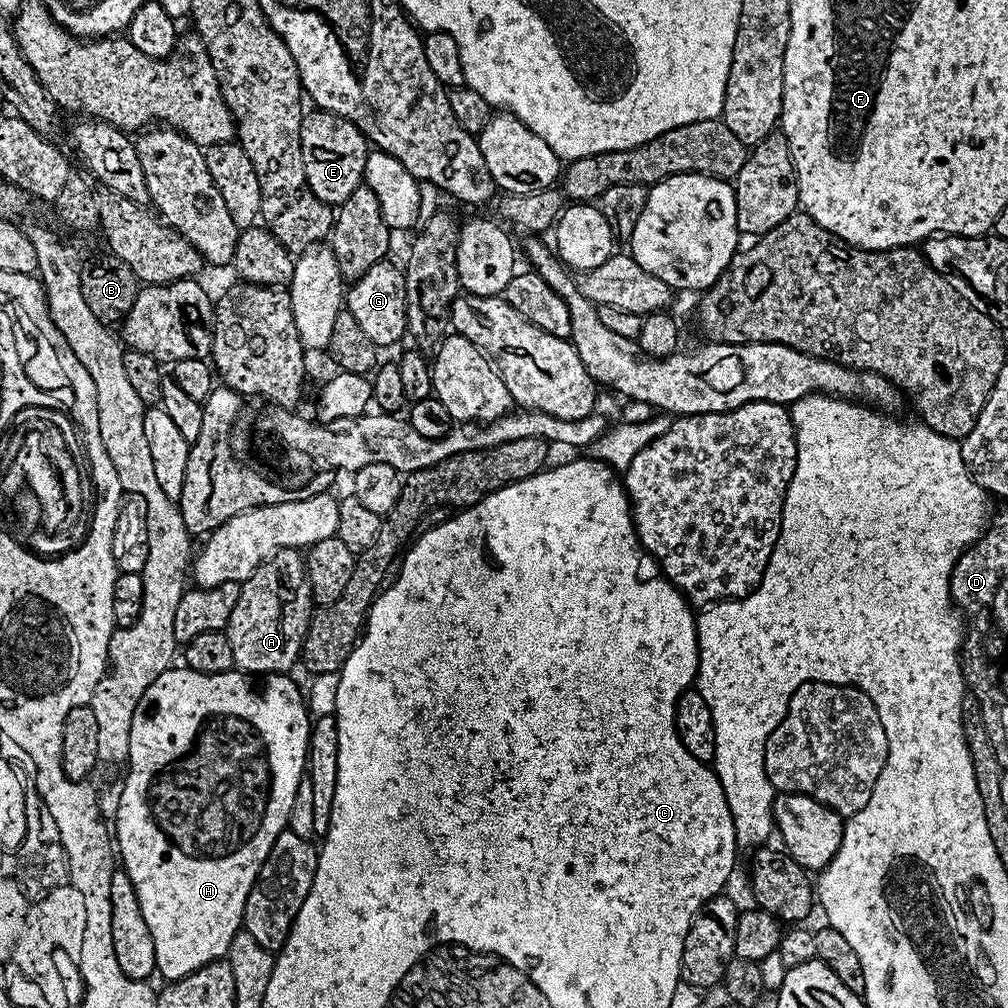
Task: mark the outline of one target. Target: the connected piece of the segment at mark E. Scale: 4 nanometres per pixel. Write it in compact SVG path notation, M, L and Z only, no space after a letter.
M312 110L300 123L300 149L304 167L304 183L323 204L338 206L354 194L364 179L366 158L370 151L367 138L346 118L333 112Z

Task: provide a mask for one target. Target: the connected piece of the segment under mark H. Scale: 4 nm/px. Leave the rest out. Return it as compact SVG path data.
M173 666L167 668L162 674L158 674L158 678L154 678L154 682L146 690L146 694L142 694L142 698L134 710L134 722L130 722L130 750L128 751L128 759L126 761L128 777L125 778L124 789L120 792L120 805L116 808L114 844L118 849L119 863L120 860L124 863L121 864L123 871L128 873L130 882L138 894L138 902L142 906L142 918L146 918L146 926L150 926L150 934L154 938L154 950L158 957L158 972L159 975L162 974L165 976L165 981L171 982L174 980L181 980L184 976L189 976L194 970L206 966L211 960L222 960L227 957L228 951L230 950L230 942L234 942L237 932L241 931L242 928L246 898L250 894L250 890L254 886L254 882L258 878L258 874L262 870L262 866L266 862L266 858L270 854L270 850L274 846L278 834L282 834L287 829L290 810L294 810L294 794L298 794L298 786L306 779L306 769L308 767L308 739L310 738L310 730L312 729L313 721L313 717L308 711L305 693L302 691L301 685L299 688L299 686L291 680L292 678L293 677L288 674L264 674L259 678L253 678L251 675L245 674L239 670L223 672L222 674L202 674L201 672L190 670L186 666Z

